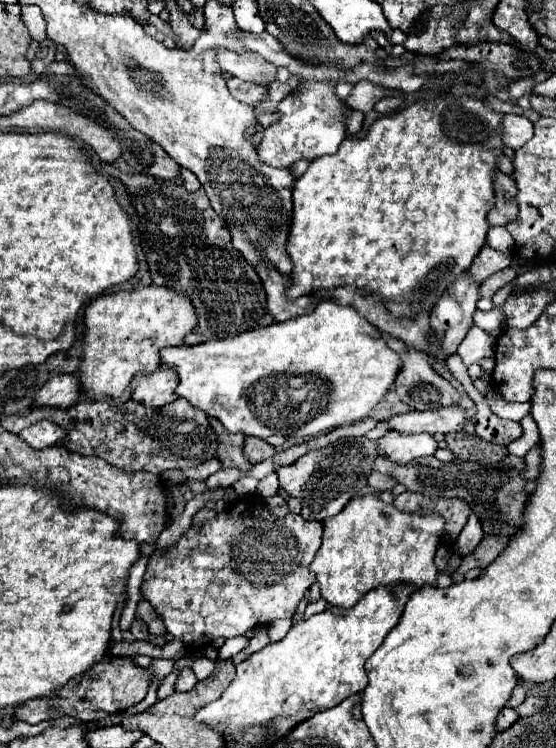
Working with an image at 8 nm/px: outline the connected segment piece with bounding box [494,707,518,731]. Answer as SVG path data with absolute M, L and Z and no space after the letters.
M504 707L504 709L500 711L500 715L496 717L496 723L494 723L494 725L496 725L496 729L500 729L500 731L502 731L502 729L506 729L508 725L512 725L516 719L518 719L516 711L514 711L514 709L510 709L510 707Z

